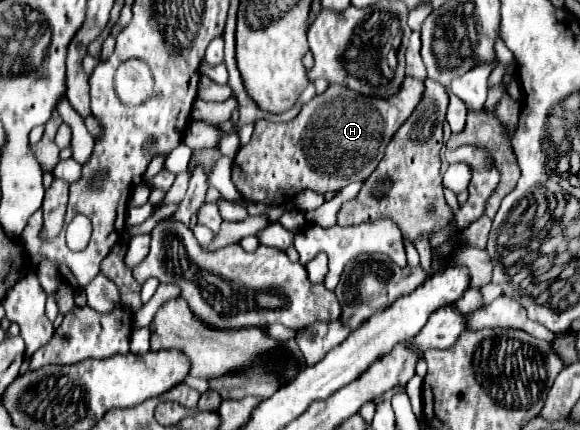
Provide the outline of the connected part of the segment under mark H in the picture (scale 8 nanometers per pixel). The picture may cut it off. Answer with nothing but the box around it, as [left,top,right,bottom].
[232,78,424,206]

